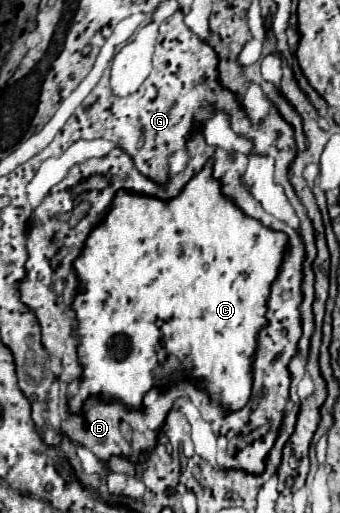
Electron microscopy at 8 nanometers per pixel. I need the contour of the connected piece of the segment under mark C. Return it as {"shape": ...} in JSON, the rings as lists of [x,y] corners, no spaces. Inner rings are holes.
{"shape":[[[207,162],[207,166],[193,178],[189,180],[189,184],[181,190],[181,194],[169,202],[161,202],[157,198],[149,198],[149,196],[139,196],[139,194],[129,194],[129,192],[117,192],[111,212],[107,214],[107,218],[103,220],[101,226],[97,226],[87,242],[85,242],[85,250],[81,252],[81,256],[75,260],[75,272],[79,276],[81,286],[85,288],[83,294],[75,296],[73,308],[79,320],[79,360],[83,364],[83,374],[85,378],[79,382],[79,390],[75,396],[69,398],[69,408],[71,412],[79,412],[83,402],[89,398],[89,394],[95,396],[105,396],[105,398],[117,398],[127,406],[139,408],[143,402],[143,396],[147,390],[151,390],[153,386],[161,386],[161,382],[173,382],[181,376],[181,372],[189,372],[193,378],[205,378],[205,382],[201,382],[201,386],[207,388],[207,392],[211,394],[213,400],[219,400],[225,408],[229,410],[239,410],[247,404],[249,394],[251,394],[251,362],[253,362],[253,352],[257,348],[257,332],[267,324],[265,320],[265,302],[269,298],[269,286],[275,280],[281,260],[283,260],[283,252],[287,246],[287,234],[283,232],[275,232],[265,228],[259,220],[245,216],[231,200],[227,200],[221,190],[219,190],[219,182],[211,176],[211,162]]]}

